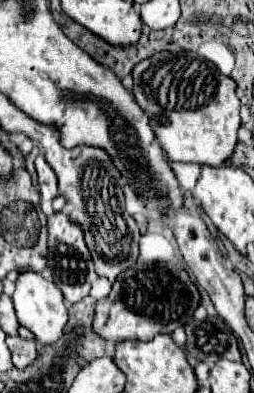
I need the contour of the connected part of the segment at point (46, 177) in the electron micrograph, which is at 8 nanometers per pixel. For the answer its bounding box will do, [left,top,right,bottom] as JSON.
[35,155,59,201]

